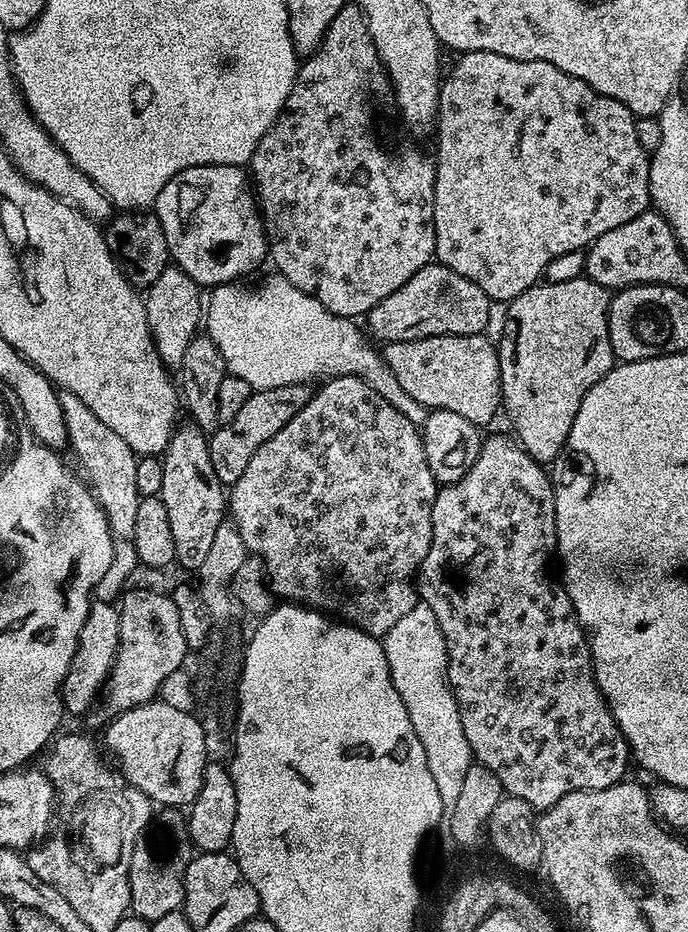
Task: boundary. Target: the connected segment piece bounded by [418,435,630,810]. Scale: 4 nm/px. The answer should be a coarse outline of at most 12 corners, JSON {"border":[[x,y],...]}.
{"border":[[492,436],[437,491],[418,596],[473,757],[533,810],[630,749]]}

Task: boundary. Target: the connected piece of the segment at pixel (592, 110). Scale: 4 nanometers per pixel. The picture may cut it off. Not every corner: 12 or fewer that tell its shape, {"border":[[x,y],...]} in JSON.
{"border":[[455,57],[435,259],[513,300],[649,211],[622,102]]}

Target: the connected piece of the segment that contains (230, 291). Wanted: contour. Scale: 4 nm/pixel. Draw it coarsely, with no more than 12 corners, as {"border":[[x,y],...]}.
{"border":[[289,280],[215,285],[206,334],[253,391],[358,376],[412,424],[351,317]]}

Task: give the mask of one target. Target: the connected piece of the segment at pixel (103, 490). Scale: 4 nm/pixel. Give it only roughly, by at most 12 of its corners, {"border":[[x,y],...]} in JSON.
{"border":[[60,392],[76,450],[113,537],[132,540],[136,451],[82,398]]}

